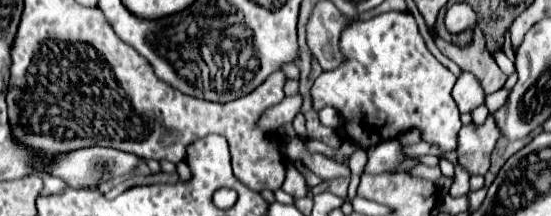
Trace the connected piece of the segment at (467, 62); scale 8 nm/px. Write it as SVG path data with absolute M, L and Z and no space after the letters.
M475 29L473 45L469 45L465 49L451 45L449 41L441 39L437 33L433 33L433 39L435 39L435 45L439 47L439 51L445 57L449 57L453 63L457 63L461 67L461 71L475 75L475 79L481 83L485 95L491 95L503 87L507 77L499 71L495 59L487 53L481 29Z

